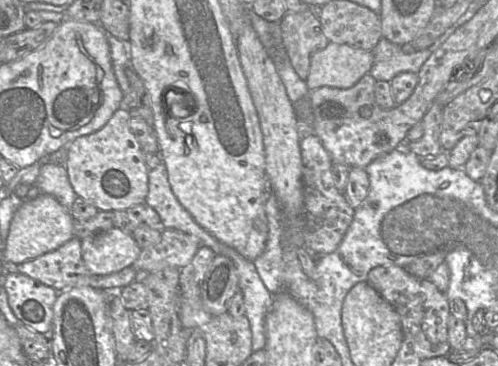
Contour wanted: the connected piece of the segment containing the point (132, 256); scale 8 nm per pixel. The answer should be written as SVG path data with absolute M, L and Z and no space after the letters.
M117 227L81 239L84 263L97 275L116 273L132 266L141 250L130 233Z

